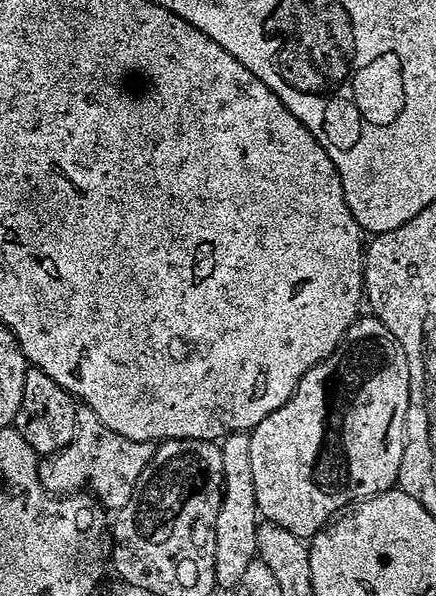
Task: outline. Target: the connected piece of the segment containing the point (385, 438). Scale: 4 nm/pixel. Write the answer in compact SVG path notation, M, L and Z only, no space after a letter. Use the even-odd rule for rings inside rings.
M375 316L357 317L352 327L344 333L344 338L336 353L324 358L302 376L298 388L270 416L266 416L248 434L250 440L250 468L254 475L254 500L259 517L265 522L278 524L278 528L286 528L294 536L310 540L319 530L328 525L333 518L337 517L345 508L365 499L372 498L376 494L393 489L397 485L402 464L402 452L404 451L404 425L406 424L406 408L408 407L408 381L410 380L410 364L406 364L406 352L402 352L402 344L394 340L390 328L382 324Z

